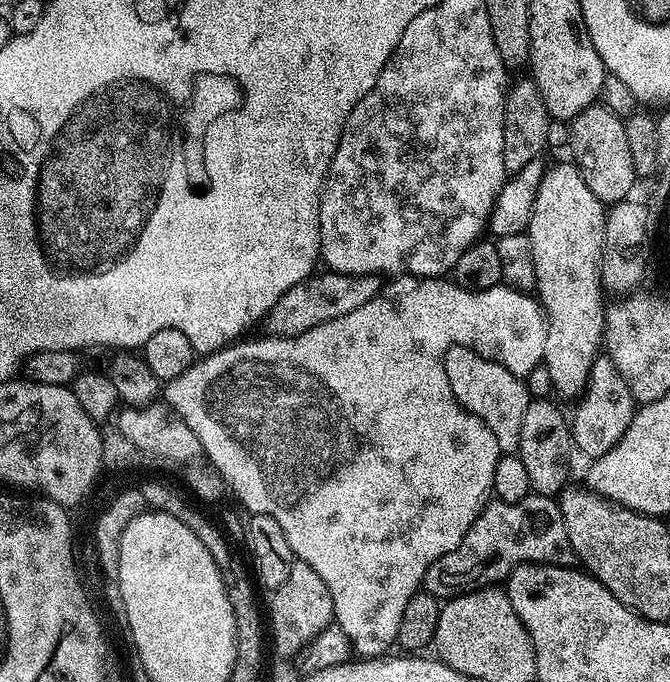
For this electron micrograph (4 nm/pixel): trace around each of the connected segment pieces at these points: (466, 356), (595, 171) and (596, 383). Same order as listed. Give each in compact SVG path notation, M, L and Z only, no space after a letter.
M457 344L450 346L450 350L444 355L444 369L456 401L467 412L486 422L486 426L490 426L501 453L519 453L522 418L526 415L526 406L530 399L527 383L510 370L506 370L506 366L490 358L482 358L482 354L478 354L473 348Z
M597 102L576 116L570 128L572 152L576 155L574 163L580 169L586 186L590 186L594 198L601 200L605 206L629 199L633 195L632 187L638 183L638 177L630 154L625 121L605 108L603 103Z
M607 354L596 357L592 377L588 380L580 402L576 417L571 417L570 427L575 451L579 455L581 452L582 455L588 456L587 458L595 458L611 450L626 434L633 416L638 411L638 401L632 397L630 386L626 386L622 374L618 374L614 362Z

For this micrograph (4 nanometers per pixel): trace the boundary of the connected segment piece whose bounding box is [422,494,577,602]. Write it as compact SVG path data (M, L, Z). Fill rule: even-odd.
M529 494L517 504L493 499L474 526L470 526L460 545L450 550L450 554L442 554L442 558L426 570L422 588L437 600L447 602L456 596L465 596L507 581L520 564L572 566L576 563L576 551L574 546L570 546L570 534L566 534L562 510L553 497Z

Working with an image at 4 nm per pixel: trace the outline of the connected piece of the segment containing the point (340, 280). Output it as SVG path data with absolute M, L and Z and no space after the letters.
M324 270L286 290L268 312L266 325L273 337L297 336L306 330L314 330L314 326L322 326L322 322L342 318L342 314L350 314L350 310L358 310L358 306L366 306L370 298L380 293L381 287L382 280L378 276L343 276L340 272Z

